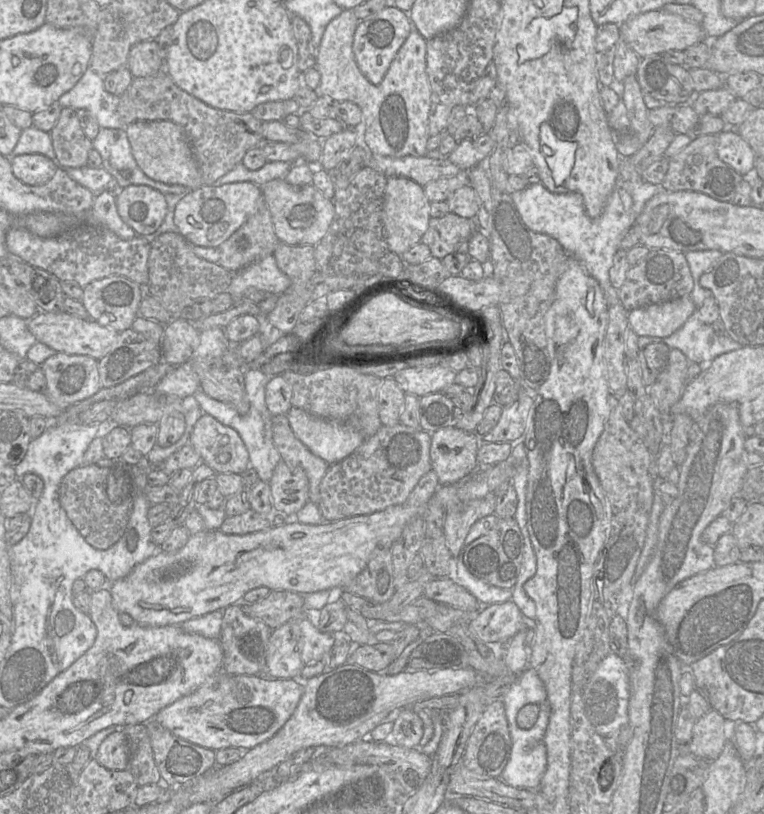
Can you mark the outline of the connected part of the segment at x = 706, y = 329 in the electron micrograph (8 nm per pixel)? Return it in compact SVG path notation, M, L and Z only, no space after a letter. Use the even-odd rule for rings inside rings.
M698 309L685 324L668 337L639 337L638 347L664 343L670 349L679 349L695 363L711 363L718 356L744 347L729 336L719 336L711 325L700 320Z

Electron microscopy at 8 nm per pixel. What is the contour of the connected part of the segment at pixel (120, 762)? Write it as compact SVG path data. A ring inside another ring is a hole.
M121 730L111 733L100 744L95 755L97 762L109 770L127 770L129 764L129 745Z

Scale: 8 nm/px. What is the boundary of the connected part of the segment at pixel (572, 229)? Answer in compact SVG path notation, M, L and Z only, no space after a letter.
M619 177L603 212L597 218L588 216L580 193L553 193L540 182L529 184L525 189L512 193L511 197L523 223L534 232L556 239L567 254L577 259L586 272L597 280L608 306L613 306L620 303L617 290L609 279L614 255L646 203L662 191L666 191L662 184L633 183Z

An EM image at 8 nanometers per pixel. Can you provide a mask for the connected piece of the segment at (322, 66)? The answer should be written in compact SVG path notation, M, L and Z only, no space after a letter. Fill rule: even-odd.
M352 9L343 10L326 27L317 50L315 68L320 73L320 84L317 91L320 96L327 96L334 101L350 101L358 105L362 112L361 143L368 152L382 156L415 156L425 157L428 153L426 144L429 139L428 120L431 106L431 87L426 72L426 43L416 29L411 33L398 50L383 80L373 85L361 73L352 50L355 30L359 24Z

